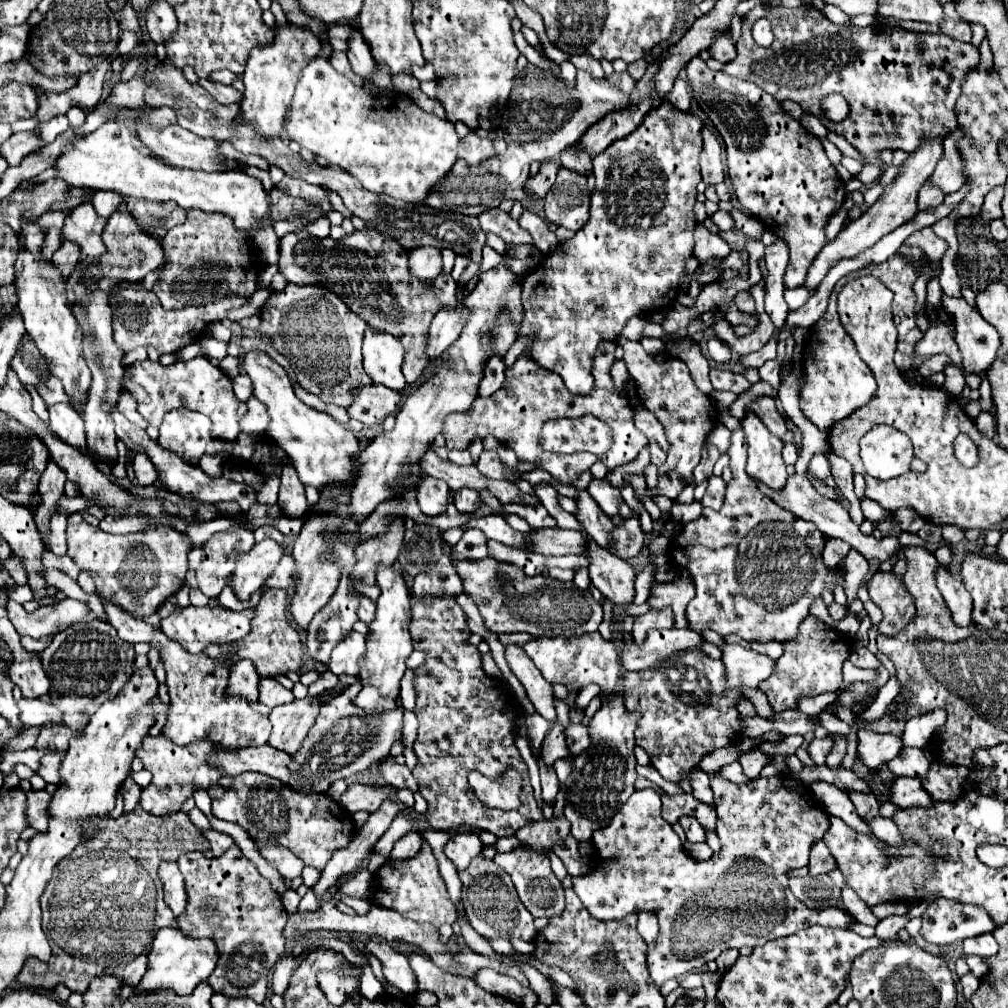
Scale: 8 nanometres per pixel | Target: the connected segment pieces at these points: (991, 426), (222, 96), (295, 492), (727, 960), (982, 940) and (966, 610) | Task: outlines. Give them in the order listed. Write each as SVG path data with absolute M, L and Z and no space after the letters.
M981 411L979 417L975 419L975 425L981 429L983 435L987 435L991 439L995 437L995 417L991 411Z
M201 79L199 85L203 85L223 105L231 105L231 103L239 103L241 101L241 93L231 85L215 83L215 81L209 81L209 79Z
M291 463L283 465L281 473L281 489L279 489L279 501L277 505L281 507L283 515L291 519L301 519L307 513L307 499L305 499L305 487L299 481L295 467Z
M727 949L727 951L723 951L723 953L717 957L717 967L719 967L721 971L727 971L727 969L737 961L737 957L739 957L739 951L737 951L737 949Z
M983 933L983 937L971 937L963 941L965 955L979 955L979 957L991 957L997 953L997 941L991 933Z
M941 565L935 571L935 583L939 593L943 595L951 617L957 625L965 627L971 623L971 595L967 593L967 589L963 589L963 583L959 577L955 577L949 569L943 569Z

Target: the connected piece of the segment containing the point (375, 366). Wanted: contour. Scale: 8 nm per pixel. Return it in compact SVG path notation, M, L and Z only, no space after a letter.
M367 327L363 339L363 363L375 383L381 383L395 391L403 391L403 387L407 385L401 373L403 357L405 349L397 337Z

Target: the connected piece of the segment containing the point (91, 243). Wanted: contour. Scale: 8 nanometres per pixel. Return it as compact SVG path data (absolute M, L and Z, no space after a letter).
M85 201L79 207L75 207L75 211L65 219L61 239L69 239L69 241L75 241L77 245L81 245L83 259L89 255L97 257L105 251L105 245L101 241L105 223L107 223L107 219L99 217L95 213L93 205L89 201Z

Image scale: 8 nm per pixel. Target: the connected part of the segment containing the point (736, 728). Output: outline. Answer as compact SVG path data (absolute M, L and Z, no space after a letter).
M685 651L651 671L623 675L625 707L641 713L635 729L637 745L647 751L661 777L677 781L703 755L739 739L743 725L735 705L745 695L739 689L727 689L725 681L723 661L713 661L703 651Z

